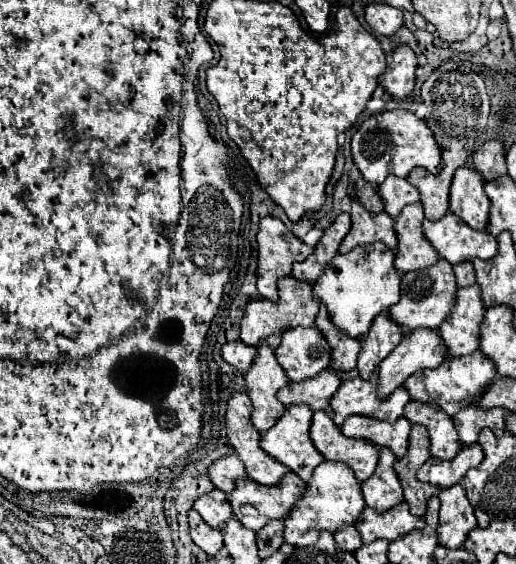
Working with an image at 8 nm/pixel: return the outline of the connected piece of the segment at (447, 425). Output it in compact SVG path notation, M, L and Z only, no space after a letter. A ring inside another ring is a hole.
M409 402L403 414L413 424L423 424L429 428L431 454L439 460L451 460L461 450L459 434L453 424L453 418L435 404L427 402Z

